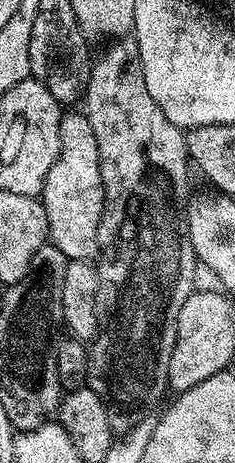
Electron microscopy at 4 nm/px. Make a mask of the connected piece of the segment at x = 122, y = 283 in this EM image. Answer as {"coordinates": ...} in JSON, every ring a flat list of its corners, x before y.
{"coordinates":[[118,37,108,44,109,47,101,56,93,59,93,72,89,78,89,84,83,96,83,113,87,121,91,121,91,129,95,133,95,141,99,145,99,169,103,177,103,189,105,190,105,204,103,205,103,217,99,221,99,262,96,264,97,276,99,277,99,293,97,294,97,326,99,328,91,346,88,348,89,373,87,385,99,397,99,401,105,403,107,409,107,421,111,421,111,429,114,436,120,437,141,422,150,414,149,410,157,403,161,394,166,394,169,381,169,366,171,365,171,349,175,349,175,333,179,321,179,309,183,309,183,301,193,294,195,284,193,278,199,272,197,254,191,245,191,237,185,220,185,208,191,198,189,191,189,171,191,172,191,160,189,150,185,144,185,131,176,127,171,121,167,121,167,113,155,105,155,97,151,97,147,89,147,81,143,77,143,61,139,57,139,45,132,37]]}

